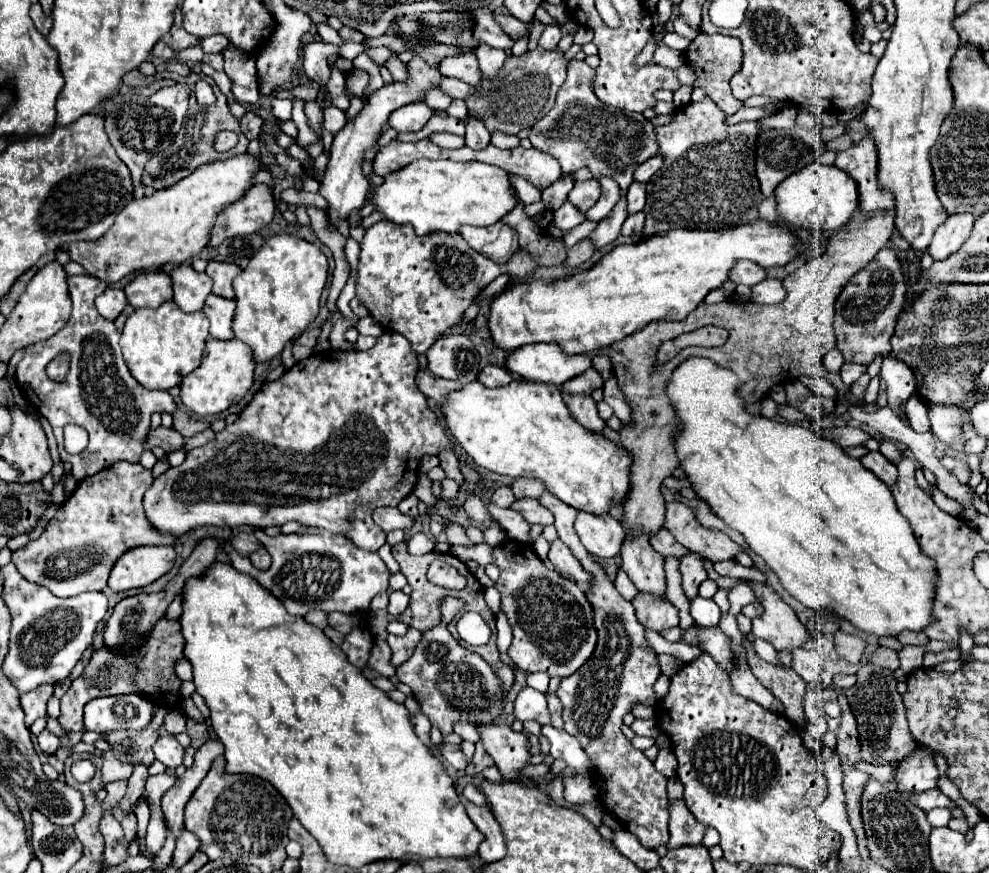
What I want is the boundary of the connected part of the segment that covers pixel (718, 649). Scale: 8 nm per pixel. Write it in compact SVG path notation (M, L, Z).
M702 627L700 633L700 649L704 653L710 653L716 657L720 665L724 665L726 671L732 671L732 649L730 649L730 639L718 629L718 627Z

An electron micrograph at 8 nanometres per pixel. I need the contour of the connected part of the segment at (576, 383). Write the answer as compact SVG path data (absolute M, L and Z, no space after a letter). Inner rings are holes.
M588 369L582 375L578 375L570 381L566 381L564 385L560 385L560 389L568 395L590 395L594 389L598 389L602 385L604 385L602 377L594 369Z

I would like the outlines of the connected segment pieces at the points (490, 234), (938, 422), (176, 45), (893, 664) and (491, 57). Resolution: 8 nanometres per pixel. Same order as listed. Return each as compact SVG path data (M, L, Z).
M500 223L490 225L490 227L472 227L472 225L462 225L460 227L460 235L466 239L466 243L476 249L482 251L482 247L486 243L492 243L498 239L498 231L500 231Z
M928 405L928 417L930 417L930 431L936 435L936 439L940 443L946 445L946 449L952 449L952 443L960 439L960 435L964 433L962 431L962 425L964 425L964 417L968 415L968 411L964 413L964 409L960 409L958 405Z
M176 9L176 17L174 17L174 25L172 29L162 37L164 43L168 43L174 51L182 51L186 47L194 47L198 43L198 39L194 35L190 35L184 27L182 27L182 9Z
M880 647L876 649L870 659L870 663L874 665L880 665L880 667L886 667L886 669L898 669L900 667L900 661L898 661L898 655L894 649L886 649L886 647Z
M480 43L476 47L476 57L478 57L478 63L480 63L480 71L482 71L482 77L488 79L488 81L494 81L498 79L500 71L504 69L504 63L506 63L506 51L502 49L494 49L494 47L488 47L484 43Z

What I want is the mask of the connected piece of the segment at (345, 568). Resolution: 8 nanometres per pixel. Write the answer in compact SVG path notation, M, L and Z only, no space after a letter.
M326 529L314 533L290 533L270 539L262 535L266 551L272 553L272 567L268 571L258 571L250 559L240 557L232 543L224 542L224 549L230 557L230 563L260 581L272 595L276 595L292 615L306 615L310 609L322 611L342 611L356 613L366 611L370 601L388 589L390 571L376 551L360 549L346 535L334 535Z

